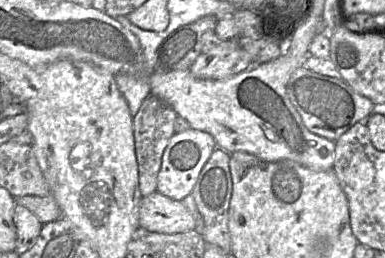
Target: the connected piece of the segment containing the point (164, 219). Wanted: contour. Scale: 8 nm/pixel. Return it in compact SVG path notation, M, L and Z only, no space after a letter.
M154 192L141 200L139 227L154 233L179 234L196 230L196 221L182 201Z

